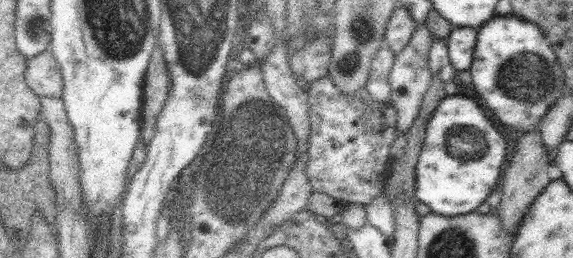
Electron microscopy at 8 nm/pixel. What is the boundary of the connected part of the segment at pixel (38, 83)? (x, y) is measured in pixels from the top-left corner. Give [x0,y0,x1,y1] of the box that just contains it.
[25,48,63,99]

